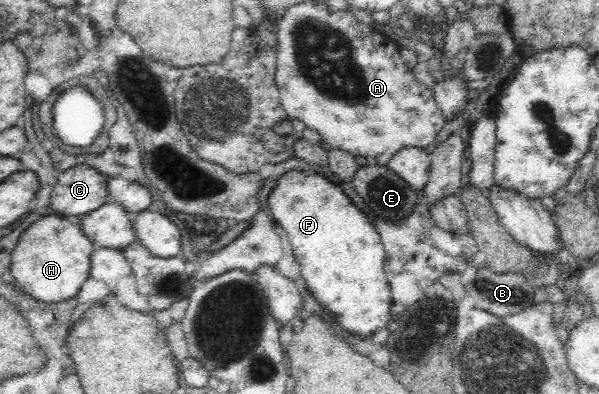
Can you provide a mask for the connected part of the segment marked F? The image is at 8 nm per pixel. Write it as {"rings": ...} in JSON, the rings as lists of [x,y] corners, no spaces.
{"rings":[[[301,169],[286,170],[269,191],[268,209],[277,229],[284,236],[286,246],[300,266],[300,276],[305,280],[306,288],[328,311],[335,312],[337,322],[348,331],[355,330],[361,336],[377,330],[387,324],[391,292],[389,292],[389,273],[387,271],[387,253],[376,230],[375,222],[349,198],[341,186],[327,180],[327,177]]]}

